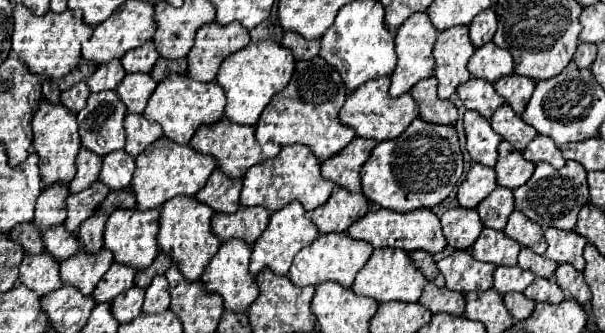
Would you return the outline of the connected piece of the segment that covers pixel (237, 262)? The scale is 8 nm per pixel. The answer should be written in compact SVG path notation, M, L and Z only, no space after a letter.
M229 239L229 243L219 247L217 255L211 259L205 273L201 275L201 281L205 283L207 291L219 293L225 301L225 309L229 309L229 311L237 311L237 313L247 311L247 307L259 295L259 285L257 285L255 277L249 273L249 257L251 257L249 243L245 243L243 239Z

